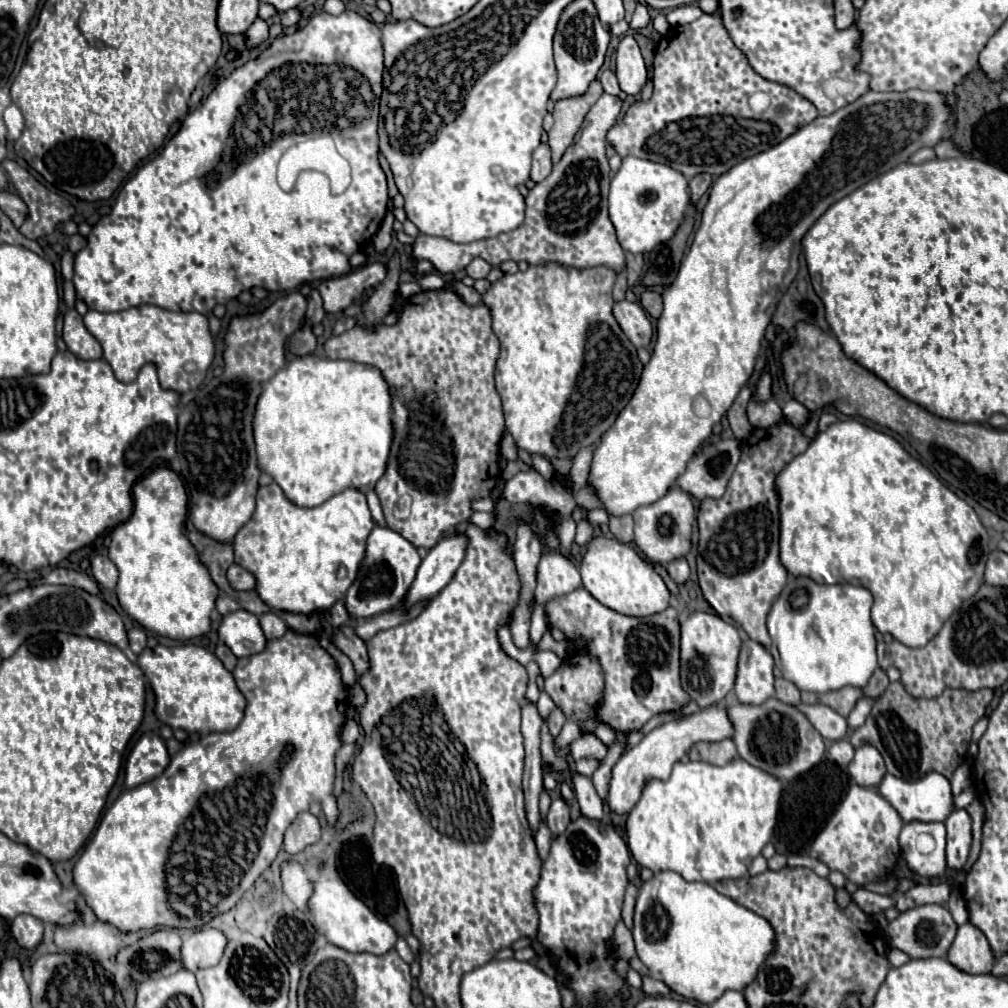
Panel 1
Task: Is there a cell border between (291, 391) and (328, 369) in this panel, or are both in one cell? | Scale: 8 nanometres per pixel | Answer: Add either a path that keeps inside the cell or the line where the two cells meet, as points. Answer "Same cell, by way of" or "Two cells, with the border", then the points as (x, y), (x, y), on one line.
Same cell, by way of (299, 391)

